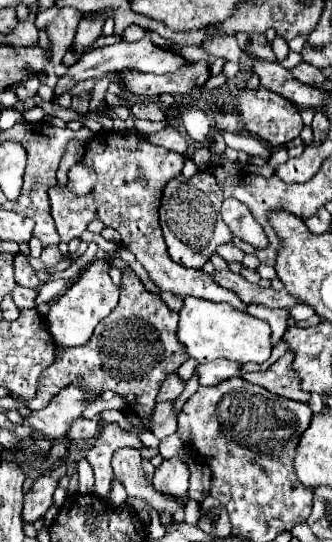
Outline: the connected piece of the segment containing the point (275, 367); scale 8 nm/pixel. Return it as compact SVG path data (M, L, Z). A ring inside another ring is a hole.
M286 352L276 364L272 364L268 370L264 372L250 372L244 374L244 378L252 384L260 384L266 390L290 398L290 400L298 400L298 402L308 402L310 394L302 390L300 382L298 382L298 374L294 374L294 370L290 370L290 362L294 360L294 356L290 352Z

